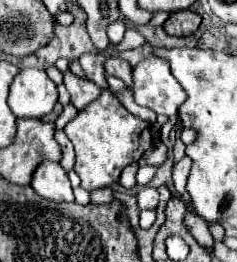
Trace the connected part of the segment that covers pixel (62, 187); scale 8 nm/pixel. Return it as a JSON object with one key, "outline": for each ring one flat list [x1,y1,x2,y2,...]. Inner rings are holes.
{"outline":[[43,161,35,173,31,187,49,201,73,201,73,189,69,183,69,177,65,169,61,169,59,163]]}

